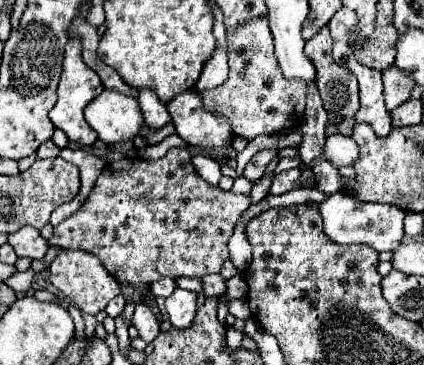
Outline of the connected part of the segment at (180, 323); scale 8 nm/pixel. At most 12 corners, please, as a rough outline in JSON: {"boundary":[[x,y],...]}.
{"boundary":[[175,288],[165,298],[173,328],[187,328],[197,310],[197,292]]}

